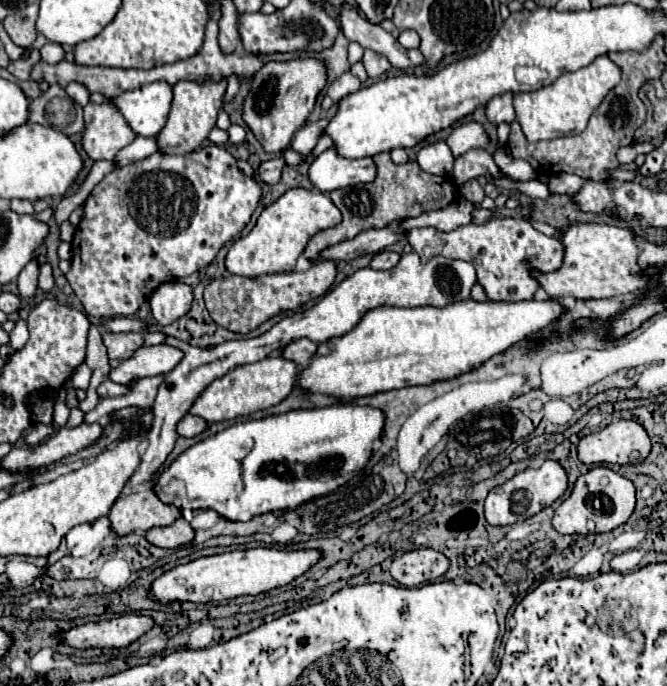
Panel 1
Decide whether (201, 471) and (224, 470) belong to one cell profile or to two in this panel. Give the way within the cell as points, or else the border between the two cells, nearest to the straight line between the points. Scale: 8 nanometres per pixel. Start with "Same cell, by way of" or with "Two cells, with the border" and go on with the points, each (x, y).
Same cell, by way of (208, 482)

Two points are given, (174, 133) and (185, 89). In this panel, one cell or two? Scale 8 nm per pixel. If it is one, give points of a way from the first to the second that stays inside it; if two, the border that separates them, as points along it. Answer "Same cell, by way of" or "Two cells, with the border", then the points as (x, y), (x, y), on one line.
Same cell, by way of (178, 109)

